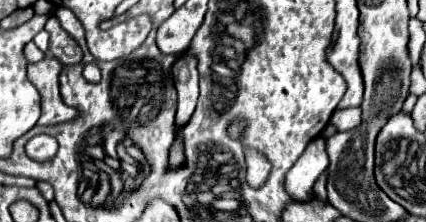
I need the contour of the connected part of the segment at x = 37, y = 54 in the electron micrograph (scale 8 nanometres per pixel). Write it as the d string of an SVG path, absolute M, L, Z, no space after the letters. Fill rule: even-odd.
M33 41L26 45L24 55L29 63L39 62L39 60L45 58L45 53L43 53Z

